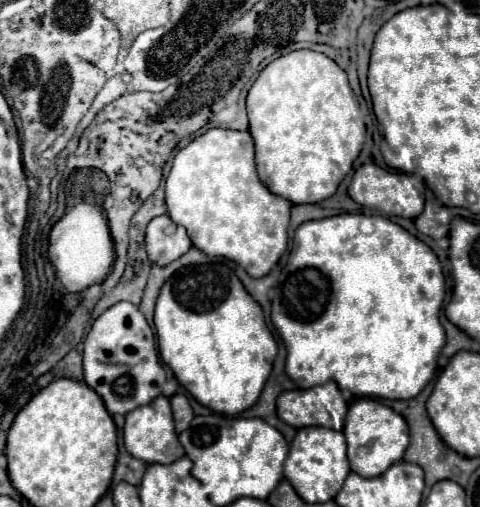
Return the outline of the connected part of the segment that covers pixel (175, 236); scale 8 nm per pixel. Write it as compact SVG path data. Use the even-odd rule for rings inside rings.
M168 215L154 217L146 227L146 253L148 259L158 265L166 267L178 257L182 257L192 247L186 229L174 225Z

